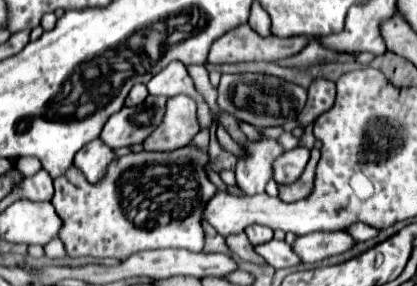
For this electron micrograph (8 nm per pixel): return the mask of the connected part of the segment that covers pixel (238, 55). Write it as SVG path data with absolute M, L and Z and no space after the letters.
M248 24L236 26L212 44L208 64L234 64L248 60L276 60L298 54L308 44L308 38L262 38Z

